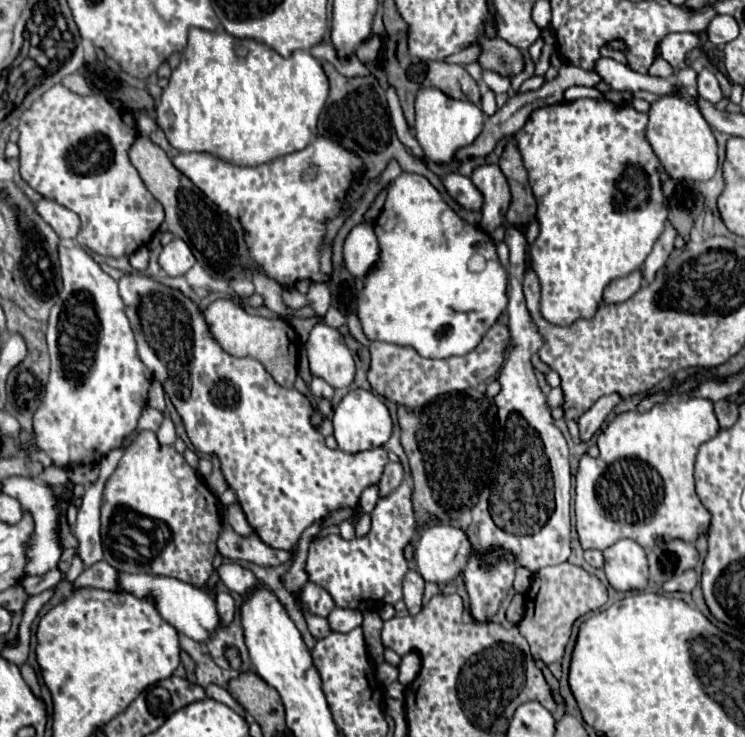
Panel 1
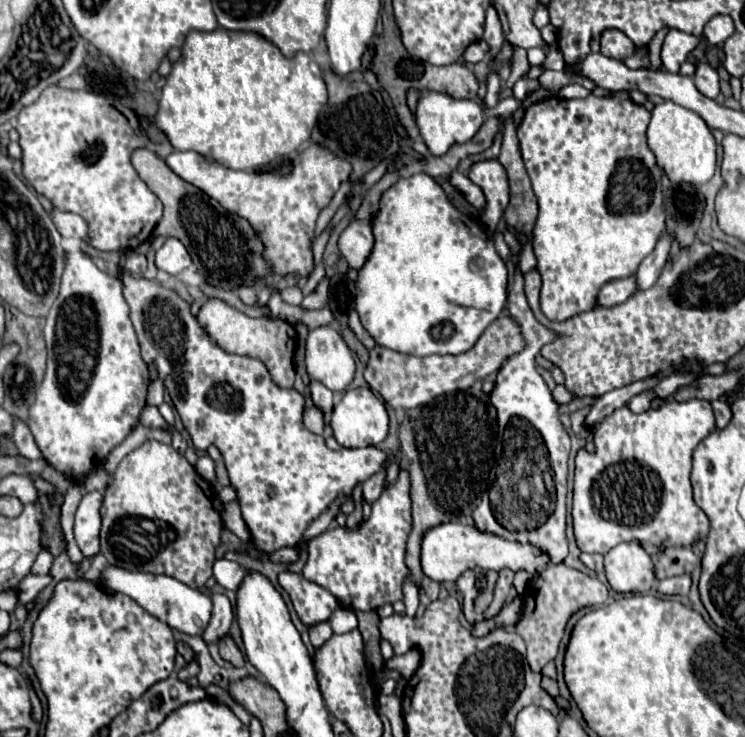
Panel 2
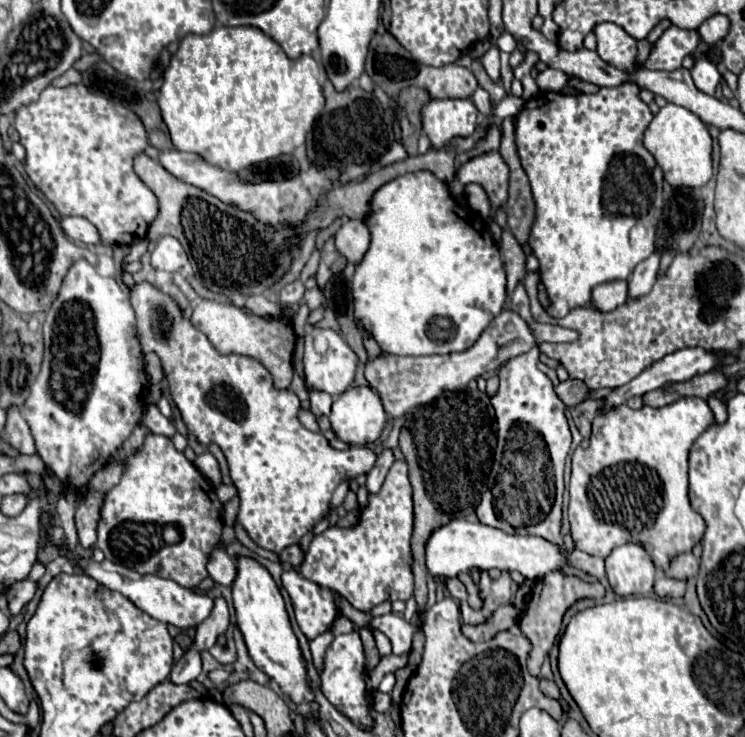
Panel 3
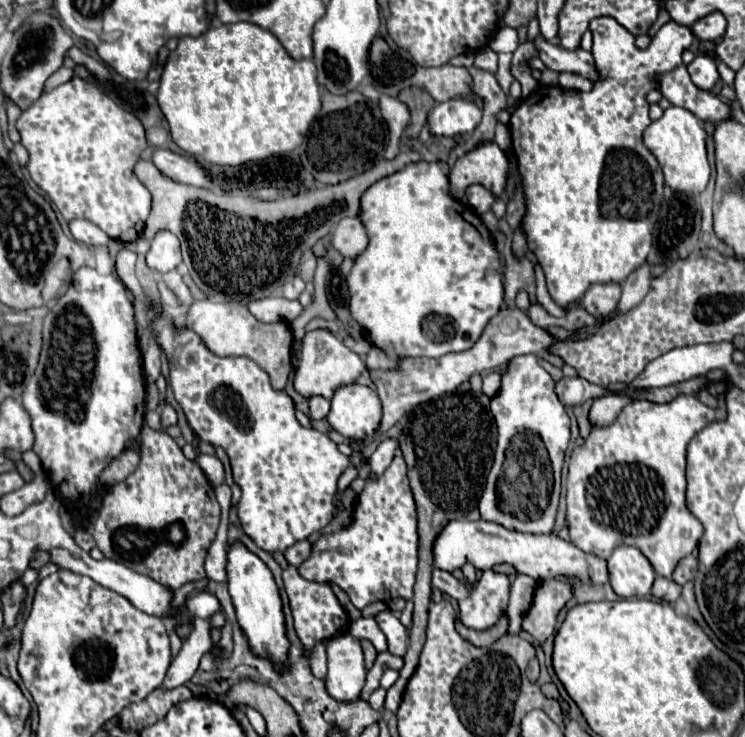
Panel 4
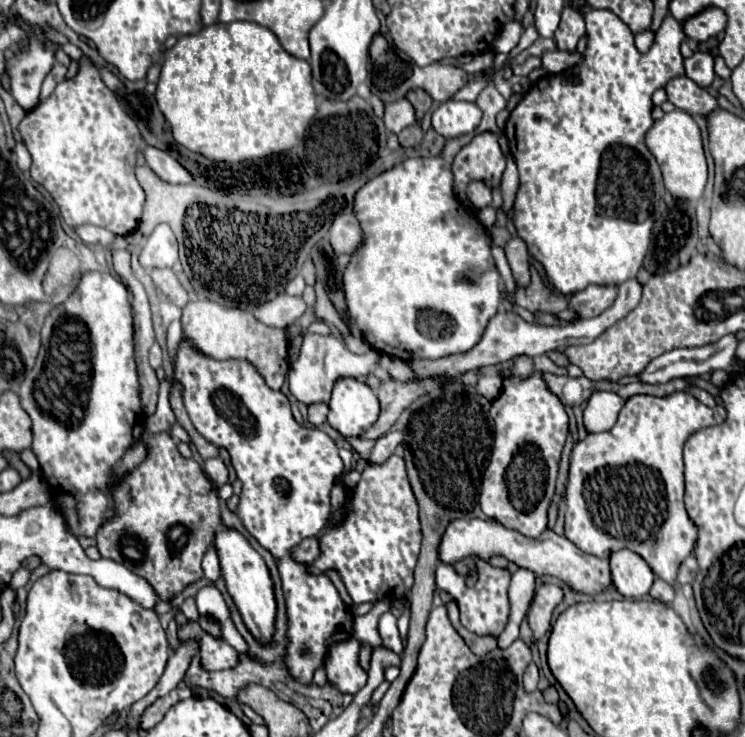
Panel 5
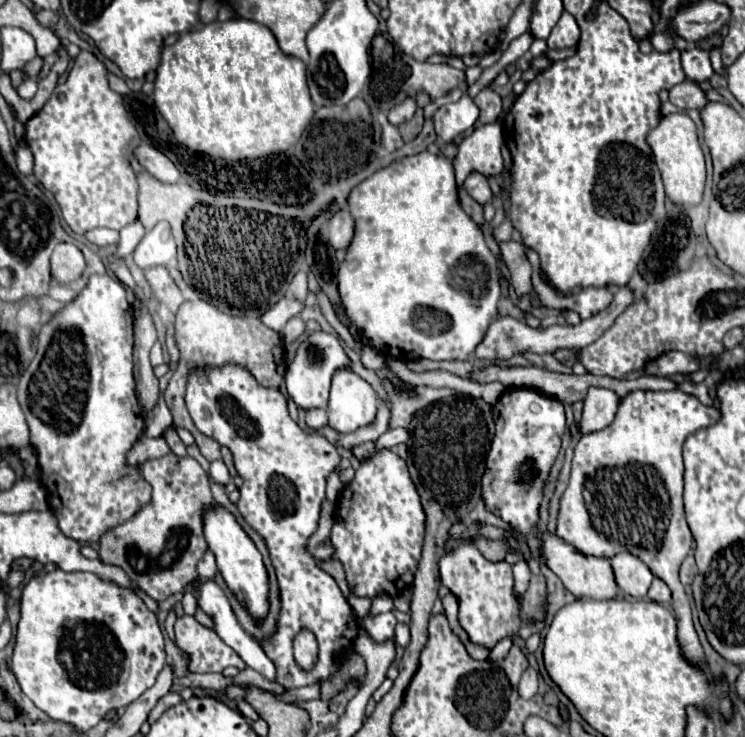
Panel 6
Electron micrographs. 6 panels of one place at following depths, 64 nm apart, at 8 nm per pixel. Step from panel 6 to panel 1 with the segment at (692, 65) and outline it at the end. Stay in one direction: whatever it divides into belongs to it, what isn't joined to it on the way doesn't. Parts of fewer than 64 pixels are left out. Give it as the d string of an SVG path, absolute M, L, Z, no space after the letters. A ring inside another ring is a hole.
M704 68L704 70L698 74L698 94L700 94L700 98L708 100L710 104L718 104L718 102L724 98L716 76L714 76L708 68Z

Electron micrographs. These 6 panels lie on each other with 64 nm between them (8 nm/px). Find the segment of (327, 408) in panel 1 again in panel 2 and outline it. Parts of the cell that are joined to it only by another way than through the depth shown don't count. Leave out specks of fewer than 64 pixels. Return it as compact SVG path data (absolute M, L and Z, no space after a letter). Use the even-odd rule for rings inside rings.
M316 406L308 408L304 412L304 424L314 434L322 434L322 430L324 430L324 412L320 412L320 408L316 408Z

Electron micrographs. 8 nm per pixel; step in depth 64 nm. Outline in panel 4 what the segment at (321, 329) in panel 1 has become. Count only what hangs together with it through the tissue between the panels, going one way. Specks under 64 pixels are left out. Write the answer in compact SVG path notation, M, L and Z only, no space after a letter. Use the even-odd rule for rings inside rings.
M312 330L306 332L302 340L302 352L300 352L300 364L296 370L294 388L302 396L326 396L332 398L336 388L342 388L344 384L354 384L354 380L364 370L362 358L352 352L336 334L330 330Z

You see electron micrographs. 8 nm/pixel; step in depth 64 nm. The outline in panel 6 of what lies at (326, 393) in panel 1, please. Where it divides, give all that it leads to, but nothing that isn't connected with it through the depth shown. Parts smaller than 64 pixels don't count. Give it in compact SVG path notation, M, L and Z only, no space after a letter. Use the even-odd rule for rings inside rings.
M312 408L306 412L306 424L312 428L312 430L320 430L322 426L328 424L328 418L326 418L326 410L324 408Z

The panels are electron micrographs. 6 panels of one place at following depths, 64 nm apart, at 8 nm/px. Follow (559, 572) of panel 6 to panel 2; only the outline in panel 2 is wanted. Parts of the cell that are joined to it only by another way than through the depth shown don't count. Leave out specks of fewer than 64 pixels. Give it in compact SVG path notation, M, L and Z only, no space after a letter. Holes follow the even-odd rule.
M458 522L438 524L422 536L420 562L422 562L422 572L434 582L454 582L464 570L476 566L486 570L502 570L502 568L510 568L514 572L528 570L530 574L542 572L548 566L548 558L530 544L508 542L504 538L478 532L474 526L464 526ZM582 554L580 560L582 560L588 568L592 568L592 570L596 570L596 572L602 572L602 570L604 570L604 566L602 566L602 554Z

